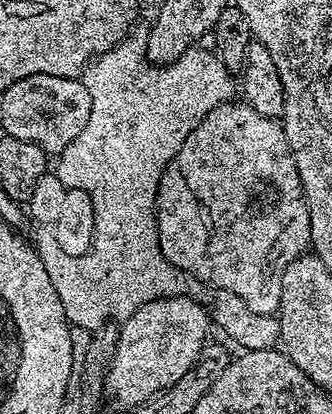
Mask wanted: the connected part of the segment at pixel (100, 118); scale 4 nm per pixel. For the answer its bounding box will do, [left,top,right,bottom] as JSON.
[46,37,233,343]

